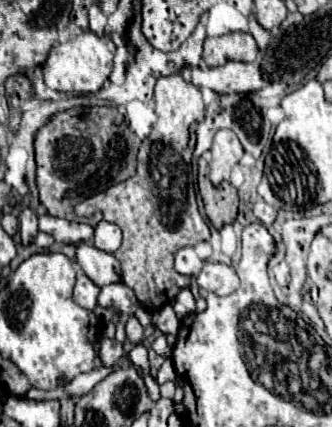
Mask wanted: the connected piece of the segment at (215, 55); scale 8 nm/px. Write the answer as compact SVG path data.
M228 33L204 41L204 61L208 67L224 65L228 61L254 61L258 45L250 33Z

